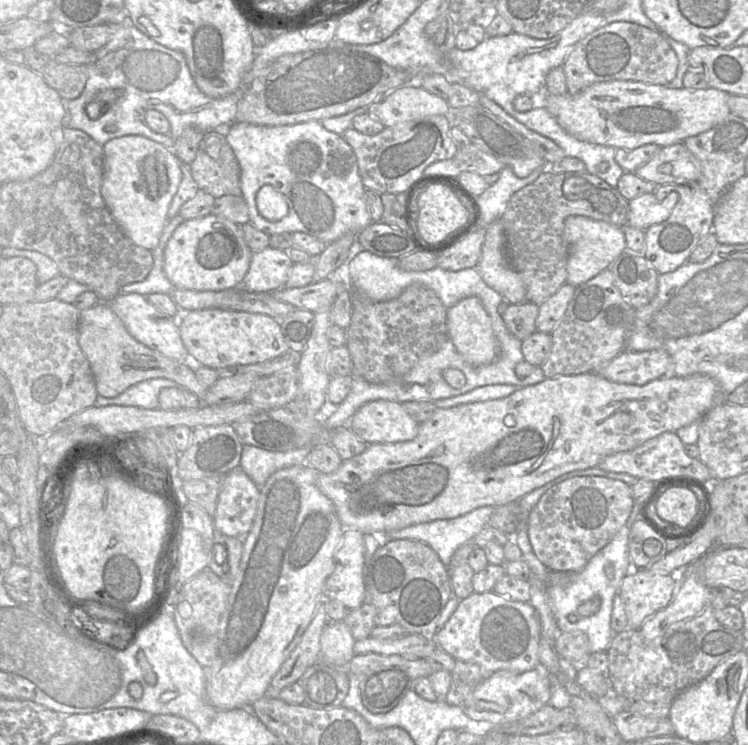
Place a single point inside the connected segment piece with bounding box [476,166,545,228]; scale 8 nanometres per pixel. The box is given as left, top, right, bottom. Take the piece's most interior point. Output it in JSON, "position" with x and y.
{"position":[492,203]}

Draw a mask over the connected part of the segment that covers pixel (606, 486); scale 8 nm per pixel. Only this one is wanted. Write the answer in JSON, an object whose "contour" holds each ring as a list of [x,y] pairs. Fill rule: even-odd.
{"contour":[[[602,476],[569,478],[548,489],[531,510],[528,537],[537,558],[552,571],[578,572],[626,523],[634,506],[631,486]]]}

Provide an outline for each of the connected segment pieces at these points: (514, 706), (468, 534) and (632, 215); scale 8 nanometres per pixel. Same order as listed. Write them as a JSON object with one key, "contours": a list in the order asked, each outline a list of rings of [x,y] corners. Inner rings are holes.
{"contours":[[[[541,665],[522,673],[499,670],[487,674],[462,707],[466,715],[477,722],[487,721],[496,725],[523,719],[549,704],[550,676],[548,670]]],[[[482,506],[453,519],[439,519],[386,533],[390,540],[418,540],[429,545],[449,568],[454,552],[488,525],[493,506]]],[[[671,192],[659,202],[654,193],[644,193],[629,201],[627,225],[646,230],[653,224],[665,221],[679,199],[676,192]]]]}

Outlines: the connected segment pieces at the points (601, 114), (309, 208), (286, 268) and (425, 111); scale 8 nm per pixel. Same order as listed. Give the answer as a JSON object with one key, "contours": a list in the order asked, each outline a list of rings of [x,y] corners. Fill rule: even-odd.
{"contours":[[[[613,80],[592,84],[578,94],[548,94],[545,108],[567,133],[580,141],[632,150],[646,144],[671,146],[712,129],[731,115],[729,97],[729,93],[712,87],[674,89]]],[[[320,121],[277,126],[233,122],[226,126],[226,140],[240,166],[242,197],[248,206],[250,223],[258,230],[269,236],[303,232],[329,244],[347,232],[361,232],[372,222],[355,153],[341,135],[328,131]],[[263,185],[273,186],[287,199],[288,213],[279,221],[268,221],[257,210],[256,195]]],[[[267,247],[253,252],[240,287],[254,293],[273,293],[284,287],[292,265],[287,251]]],[[[408,83],[389,92],[384,98],[368,106],[368,114],[384,127],[431,115],[449,116],[450,106],[417,83]]]]}

